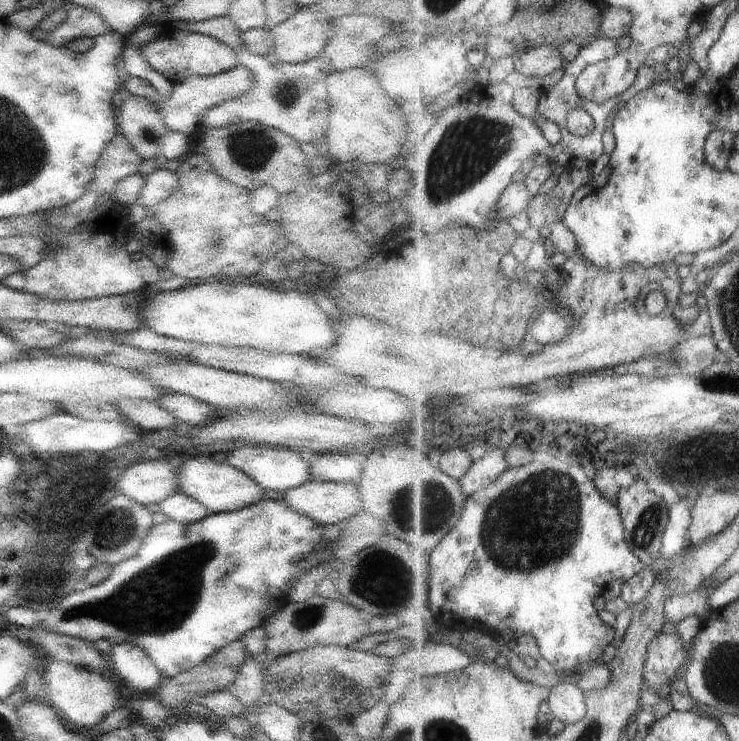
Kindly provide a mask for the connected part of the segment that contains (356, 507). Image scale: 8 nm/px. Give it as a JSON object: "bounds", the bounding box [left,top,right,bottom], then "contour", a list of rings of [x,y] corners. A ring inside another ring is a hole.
{"bounds":[283,480,365,526],"contour":[[[309,480],[307,483],[291,488],[283,494],[285,495],[285,501],[298,513],[308,515],[324,526],[326,524],[342,523],[356,516],[365,508],[358,483]]]}

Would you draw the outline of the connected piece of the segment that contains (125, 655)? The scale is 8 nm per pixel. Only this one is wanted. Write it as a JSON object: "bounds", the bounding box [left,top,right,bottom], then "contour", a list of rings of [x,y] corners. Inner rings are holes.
{"bounds":[110,643,163,693],"contour":[[[132,643],[113,644],[112,650],[110,662],[116,676],[134,686],[138,693],[154,692],[163,678],[147,652]]]}

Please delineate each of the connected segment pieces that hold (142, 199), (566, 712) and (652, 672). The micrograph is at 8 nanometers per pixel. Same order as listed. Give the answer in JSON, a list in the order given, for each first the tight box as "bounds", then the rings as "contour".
[{"bounds":[136,168,179,208],"contour":[[[168,168],[157,169],[146,178],[144,190],[139,194],[136,204],[148,208],[168,198],[179,186],[177,172],[172,172]]]},{"bounds":[549,678,588,725],"contour":[[[568,678],[551,689],[549,704],[552,717],[567,725],[581,721],[588,712],[586,691]]]},{"bounds":[645,633,688,691],"contour":[[[660,633],[649,646],[645,664],[645,684],[654,691],[671,684],[688,660],[688,650],[678,633]]]}]

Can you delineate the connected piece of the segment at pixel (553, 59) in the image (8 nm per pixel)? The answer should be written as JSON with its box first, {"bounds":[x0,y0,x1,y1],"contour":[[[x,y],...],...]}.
{"bounds":[515,45,567,78],"contour":[[[554,45],[532,47],[516,58],[515,72],[544,78],[567,64],[562,50]]]}

